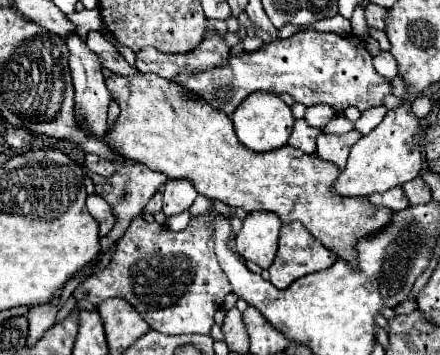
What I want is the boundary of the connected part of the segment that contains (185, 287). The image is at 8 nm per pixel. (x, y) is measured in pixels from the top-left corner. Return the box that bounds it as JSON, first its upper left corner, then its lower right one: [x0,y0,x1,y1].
[75,215,231,335]

